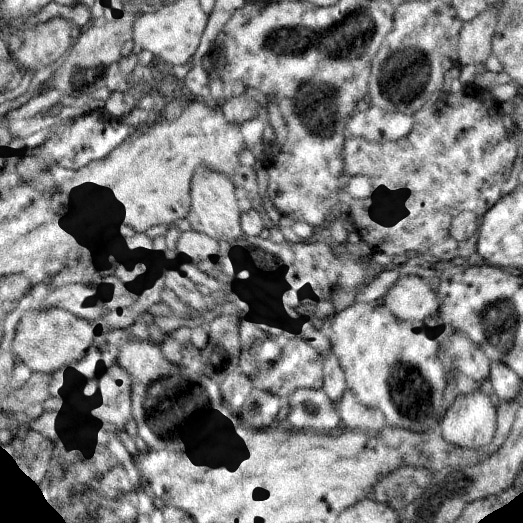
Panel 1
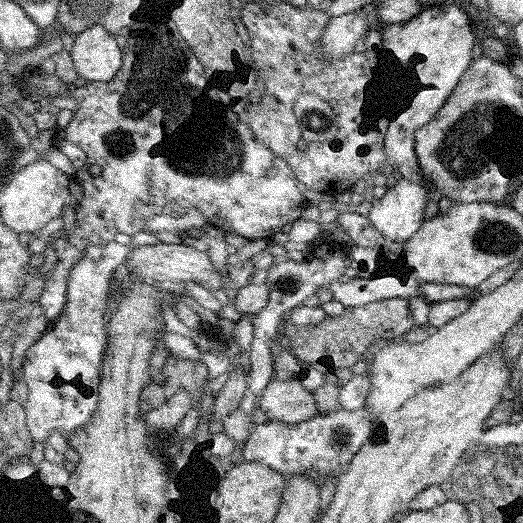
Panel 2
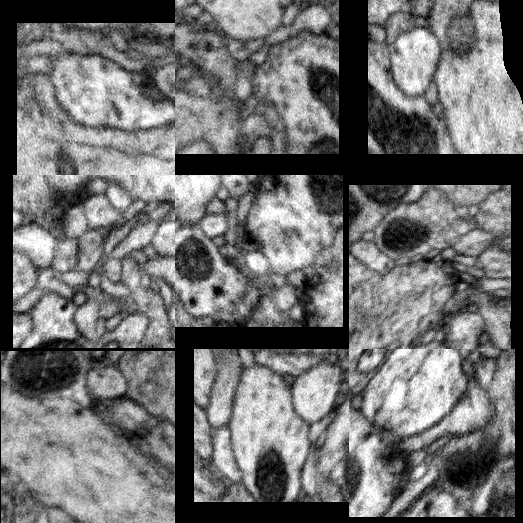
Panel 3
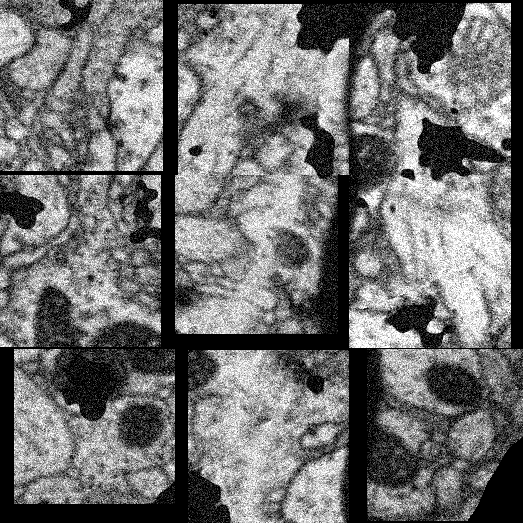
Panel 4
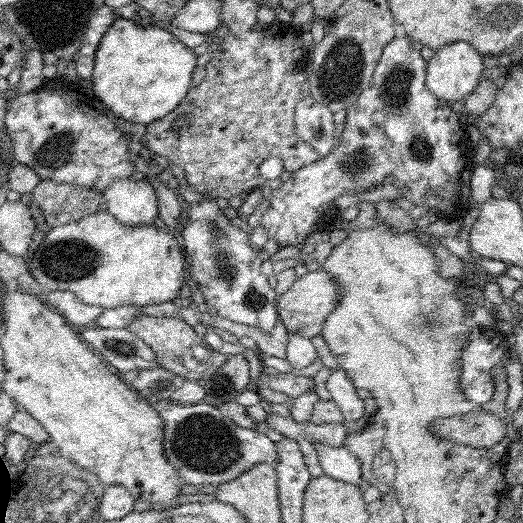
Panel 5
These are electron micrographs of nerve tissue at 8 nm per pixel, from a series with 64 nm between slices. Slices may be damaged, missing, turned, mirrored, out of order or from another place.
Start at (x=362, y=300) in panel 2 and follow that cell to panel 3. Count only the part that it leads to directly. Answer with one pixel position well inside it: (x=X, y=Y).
(x=229, y=369)

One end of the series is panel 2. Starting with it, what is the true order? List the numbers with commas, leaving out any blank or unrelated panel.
2, 4, 3, 1, 5

